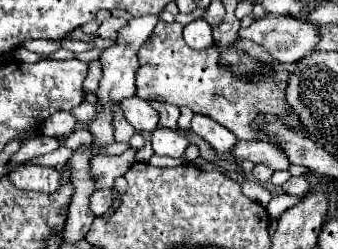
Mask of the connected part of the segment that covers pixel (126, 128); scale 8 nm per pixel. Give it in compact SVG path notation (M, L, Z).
M117 106L117 110L115 110L115 120L113 120L113 124L115 124L115 142L129 142L129 138L135 134L133 126L125 120L125 116L123 116L123 112L121 112L119 106Z

